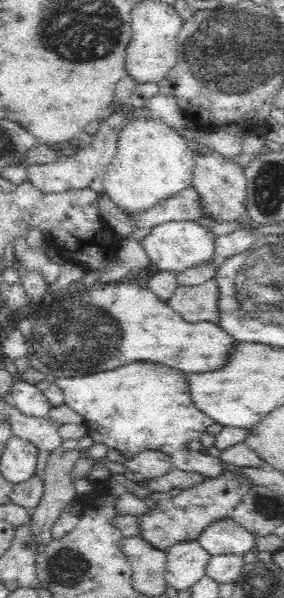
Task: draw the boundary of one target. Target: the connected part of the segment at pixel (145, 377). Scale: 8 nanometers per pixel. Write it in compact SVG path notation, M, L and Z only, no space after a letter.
M137 361L94 375L57 378L55 384L62 389L65 404L84 417L83 424L94 442L119 450L127 459L134 458L142 451L160 450L172 459L174 468L196 472L204 477L217 478L223 472L223 462L220 458L203 454L201 451L193 452L187 447L191 440L198 440L213 421L194 405L187 375L180 370L152 361Z

